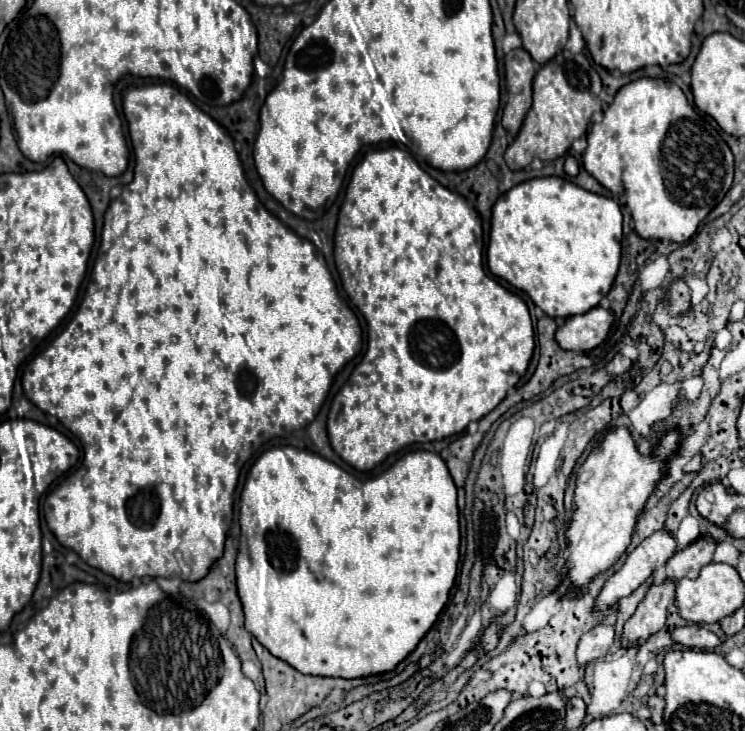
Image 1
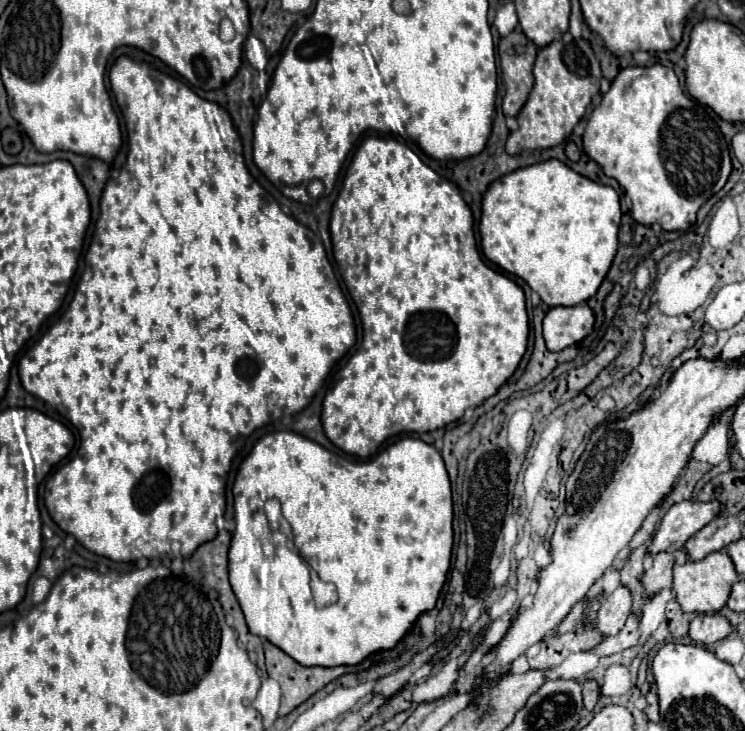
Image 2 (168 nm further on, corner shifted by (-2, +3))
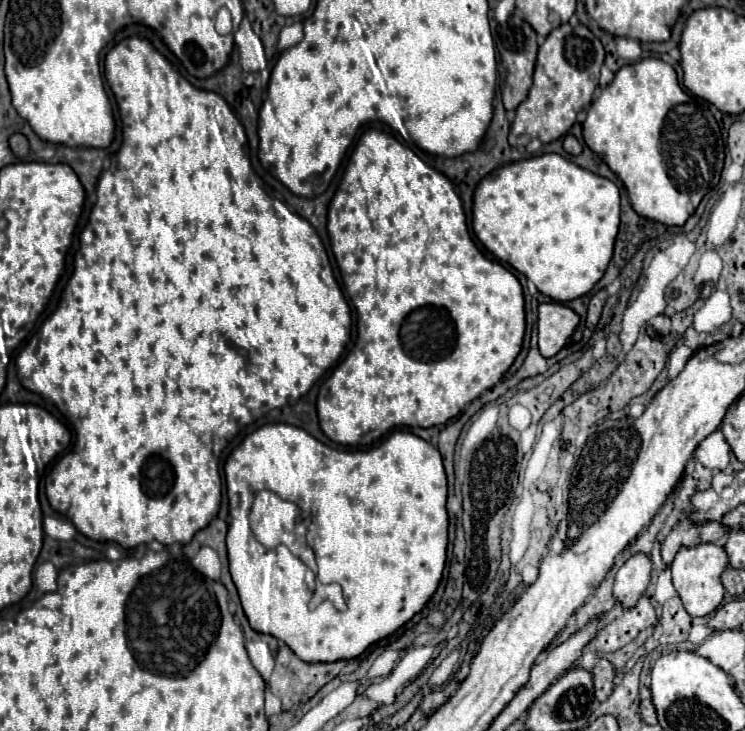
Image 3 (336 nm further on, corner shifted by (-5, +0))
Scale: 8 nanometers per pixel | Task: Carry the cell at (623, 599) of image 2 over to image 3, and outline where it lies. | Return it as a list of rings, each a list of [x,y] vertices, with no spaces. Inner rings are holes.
[[[643,552],[633,554],[617,572],[615,576],[615,600],[625,608],[633,608],[639,596],[651,582],[651,558]]]

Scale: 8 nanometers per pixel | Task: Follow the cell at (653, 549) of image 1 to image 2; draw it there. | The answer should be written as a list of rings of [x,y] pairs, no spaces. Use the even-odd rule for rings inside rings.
[[[682,501],[678,505],[672,505],[668,513],[662,517],[662,523],[656,529],[652,543],[648,545],[648,553],[674,553],[676,549],[682,549],[692,535],[696,535],[704,525],[708,525],[718,515],[718,511],[720,505],[716,501]]]

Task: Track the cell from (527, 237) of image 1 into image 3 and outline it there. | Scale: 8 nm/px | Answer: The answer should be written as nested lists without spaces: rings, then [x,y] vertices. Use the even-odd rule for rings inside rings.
[[[541,154],[529,160],[509,162],[487,174],[473,192],[471,220],[475,236],[489,252],[525,274],[541,294],[569,302],[595,286],[613,256],[619,228],[619,188],[611,180],[579,168],[559,154]]]

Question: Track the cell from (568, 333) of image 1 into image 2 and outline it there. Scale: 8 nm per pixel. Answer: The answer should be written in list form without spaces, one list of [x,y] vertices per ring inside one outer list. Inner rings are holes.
[[[588,303],[576,307],[552,307],[544,317],[544,341],[550,351],[566,349],[594,329],[594,311]]]

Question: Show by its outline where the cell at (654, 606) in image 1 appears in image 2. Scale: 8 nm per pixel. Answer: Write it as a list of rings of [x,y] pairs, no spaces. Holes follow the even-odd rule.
[[[682,549],[676,553],[654,555],[654,565],[652,565],[652,569],[648,569],[644,573],[644,579],[642,579],[642,585],[648,593],[648,599],[652,599],[662,589],[672,587],[672,569],[676,563],[684,563],[684,561],[686,561],[686,553]]]

